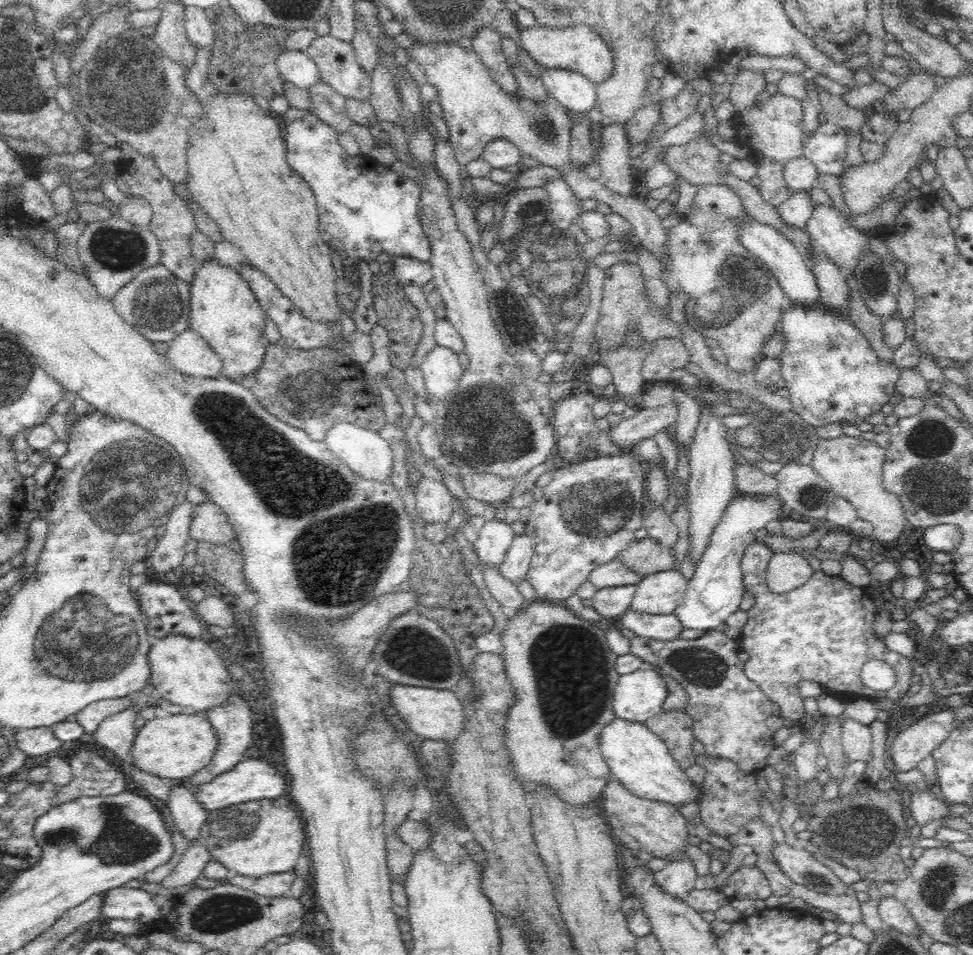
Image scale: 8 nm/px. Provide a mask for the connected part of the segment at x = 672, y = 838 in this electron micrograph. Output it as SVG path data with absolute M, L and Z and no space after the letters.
M611 777L606 778L605 787L602 789L602 812L605 822L611 829L614 839L620 840L629 850L634 852L642 851L653 856L653 858L664 858L668 862L680 860L680 858L689 858L688 853L692 848L687 844L689 833L686 820L683 818L677 805L658 802L657 800L648 800L632 794L622 783Z

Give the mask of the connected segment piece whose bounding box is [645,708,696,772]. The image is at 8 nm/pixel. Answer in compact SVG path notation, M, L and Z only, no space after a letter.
M686 708L672 713L662 712L645 723L645 726L666 744L670 755L683 772L696 764L692 750L692 743L695 740L693 724L692 718L686 713Z

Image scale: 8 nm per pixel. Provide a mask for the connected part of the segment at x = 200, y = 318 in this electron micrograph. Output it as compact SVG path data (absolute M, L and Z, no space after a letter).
M214 259L202 262L196 270L194 280L190 283L190 316L189 327L194 330L209 346L220 355L220 375L241 384L241 380L261 367L266 350L270 346L264 336L264 313L250 285L235 268L222 266Z

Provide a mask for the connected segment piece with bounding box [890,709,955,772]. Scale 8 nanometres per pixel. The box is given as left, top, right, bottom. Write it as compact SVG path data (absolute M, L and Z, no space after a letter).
M951 709L942 710L932 715L925 714L921 719L918 719L913 726L906 728L902 733L899 733L892 742L892 750L890 750L890 767L894 772L906 772L917 768L920 761L924 760L936 748L939 748L948 740L948 736L952 734L953 719L955 714Z

